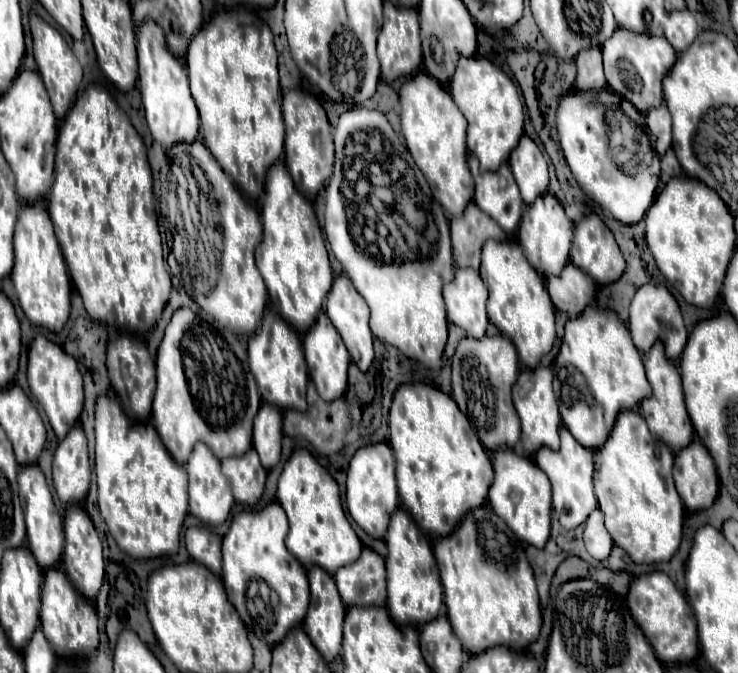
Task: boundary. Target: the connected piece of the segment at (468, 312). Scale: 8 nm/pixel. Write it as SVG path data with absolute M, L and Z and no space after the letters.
M456 269L454 283L444 285L448 321L462 327L470 337L482 339L488 327L486 287L474 269Z

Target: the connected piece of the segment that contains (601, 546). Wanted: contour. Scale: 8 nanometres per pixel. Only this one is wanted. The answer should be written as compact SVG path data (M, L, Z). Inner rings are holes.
M594 509L588 517L588 521L584 523L584 545L586 545L588 553L598 561L608 559L608 555L614 547L614 541L610 541L610 533L606 533L600 509Z

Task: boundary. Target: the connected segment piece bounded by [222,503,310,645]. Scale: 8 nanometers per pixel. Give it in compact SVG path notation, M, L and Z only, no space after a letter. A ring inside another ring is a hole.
M278 503L268 505L262 511L248 513L242 511L238 513L232 523L228 533L222 539L222 555L224 555L224 571L222 571L222 581L228 593L230 603L236 607L238 615L246 625L250 625L258 637L264 635L268 645L280 643L294 625L300 625L306 617L306 609L310 603L310 589L308 589L308 577L302 565L294 561L294 557L288 553L284 539L288 533L288 519L286 513L282 513L282 507ZM252 579L262 579L270 589L278 593L278 605L276 605L276 619L272 629L258 631L260 627L250 619L246 611L246 587Z

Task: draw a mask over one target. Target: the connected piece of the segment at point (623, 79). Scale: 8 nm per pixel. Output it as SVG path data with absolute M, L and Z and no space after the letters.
M616 29L614 35L602 45L602 57L604 75L610 89L630 101L640 113L648 113L662 103L662 79L670 73L676 61L674 47L664 37L642 37L642 33Z

